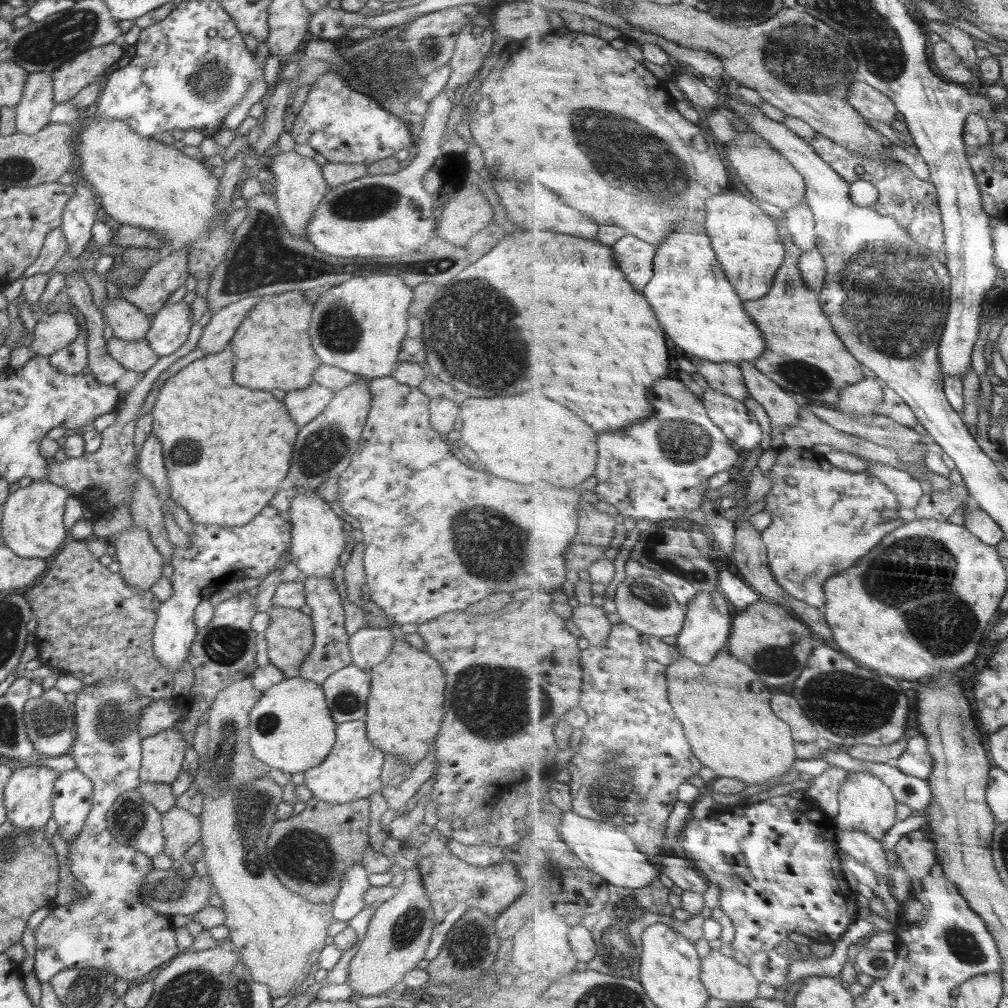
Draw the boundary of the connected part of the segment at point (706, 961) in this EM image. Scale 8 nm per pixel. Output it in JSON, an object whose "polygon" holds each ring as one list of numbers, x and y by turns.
{"polygon":[[711,948,711,952,702,958,702,982,712,997,732,1002,752,1002,760,996,761,980,734,956,724,955,719,948]]}

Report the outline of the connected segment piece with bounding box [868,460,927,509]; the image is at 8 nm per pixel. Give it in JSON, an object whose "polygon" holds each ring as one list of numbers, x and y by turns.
{"polygon":[[869,461,869,471,884,481,896,494,904,508,915,509,926,496,922,481,908,471,883,462]]}

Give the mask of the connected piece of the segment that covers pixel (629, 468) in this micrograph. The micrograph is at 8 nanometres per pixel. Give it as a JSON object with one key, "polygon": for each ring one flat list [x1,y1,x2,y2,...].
{"polygon":[[676,376,674,378,666,378,664,382,660,382,660,386,656,386,656,390,652,390,652,402,656,402,658,414,654,418,648,418,648,422,642,422,640,424,632,425,628,430,622,430,622,432,608,432,608,434,600,434,599,444,599,468,596,472,596,477,599,480,598,487,595,491,597,493,600,502,606,501,615,504,624,517,632,517,638,519,649,519,651,521,660,520,676,520,685,518,687,512,691,510,698,510,702,503,705,501,706,493,709,491,710,479,720,472,731,469,736,470,739,467,745,453,738,453,734,450,730,437,724,432,721,426,718,426,715,421,712,421,711,415,709,414,708,407,704,404,704,401,684,382,680,382]]}

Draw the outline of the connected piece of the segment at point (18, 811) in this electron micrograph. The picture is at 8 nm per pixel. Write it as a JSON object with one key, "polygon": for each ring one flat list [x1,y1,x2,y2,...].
{"polygon":[[30,766,14,770,3,792,3,801,7,810,7,820,26,834,45,828,53,813,53,788,58,774,47,766]]}

